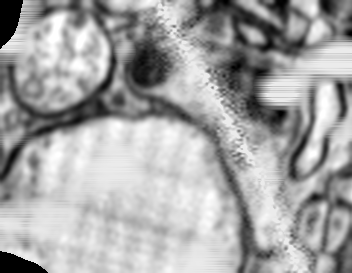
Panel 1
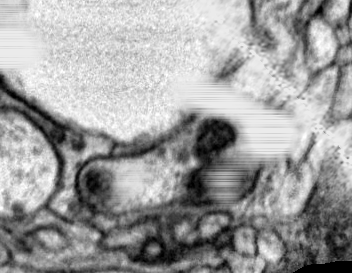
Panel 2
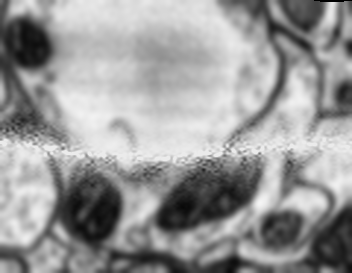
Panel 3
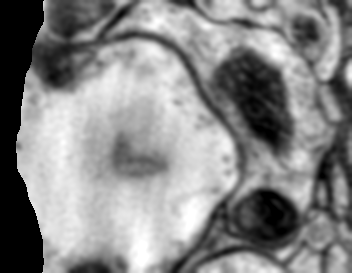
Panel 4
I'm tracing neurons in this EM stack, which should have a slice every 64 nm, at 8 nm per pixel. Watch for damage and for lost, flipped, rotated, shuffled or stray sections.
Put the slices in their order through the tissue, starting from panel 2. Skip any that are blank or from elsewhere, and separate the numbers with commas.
2, 1, 3, 4

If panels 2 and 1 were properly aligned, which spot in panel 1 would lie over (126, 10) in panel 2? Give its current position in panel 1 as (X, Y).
(124, 244)

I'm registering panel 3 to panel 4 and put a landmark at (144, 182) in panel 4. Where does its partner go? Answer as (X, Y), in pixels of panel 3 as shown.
(139, 87)

